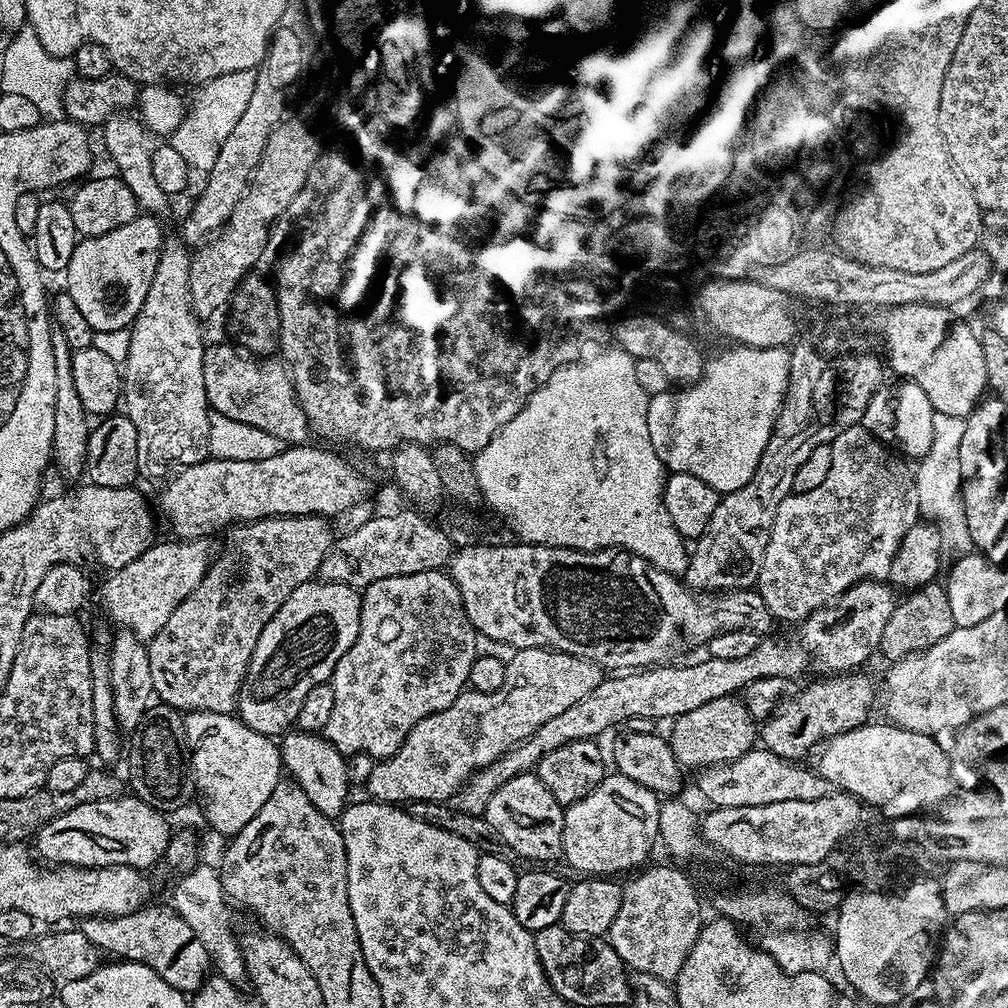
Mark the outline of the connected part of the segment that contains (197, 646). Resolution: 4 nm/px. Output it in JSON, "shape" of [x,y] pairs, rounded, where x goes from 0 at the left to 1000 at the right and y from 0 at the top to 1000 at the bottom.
{"shape":[[[269,512],[263,516],[251,516],[249,520],[235,520],[225,525],[226,537],[222,549],[215,551],[206,561],[206,567],[185,593],[165,613],[165,621],[157,625],[152,635],[146,636],[147,656],[151,686],[164,699],[180,707],[234,706],[234,693],[244,673],[252,641],[256,641],[256,629],[264,625],[264,617],[276,609],[280,597],[296,585],[305,575],[316,568],[319,558],[329,547],[331,531],[320,512]]]}

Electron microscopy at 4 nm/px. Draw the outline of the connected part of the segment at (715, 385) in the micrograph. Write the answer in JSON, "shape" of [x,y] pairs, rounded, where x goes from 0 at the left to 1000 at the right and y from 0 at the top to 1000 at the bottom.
{"shape":[[[722,343],[719,349],[701,358],[700,372],[690,380],[646,394],[643,398],[645,438],[649,438],[649,450],[653,450],[660,465],[664,469],[688,470],[688,474],[696,474],[700,482],[715,490],[736,486],[736,482],[748,474],[756,446],[760,446],[760,438],[764,438],[772,411],[778,405],[785,354],[781,344]]]}

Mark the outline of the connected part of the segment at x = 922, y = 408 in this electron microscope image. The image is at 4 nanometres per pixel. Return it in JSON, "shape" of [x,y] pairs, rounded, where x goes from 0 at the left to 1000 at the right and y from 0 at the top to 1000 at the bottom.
{"shape":[[[900,379],[889,380],[893,381],[882,380],[873,384],[867,395],[863,395],[863,403],[859,403],[855,420],[857,426],[874,440],[884,442],[898,453],[914,454],[923,446],[929,408],[923,403],[923,395],[919,395],[919,387],[915,387],[915,383]]]}

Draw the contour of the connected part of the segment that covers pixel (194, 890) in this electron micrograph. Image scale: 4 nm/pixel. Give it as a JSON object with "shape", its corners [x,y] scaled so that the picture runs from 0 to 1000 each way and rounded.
{"shape":[[[200,855],[177,872],[171,883],[171,900],[201,936],[211,963],[229,976],[241,977],[245,973],[242,943],[237,930],[234,931],[228,919],[227,898],[222,880],[219,879],[217,864],[211,858],[208,860]]]}

